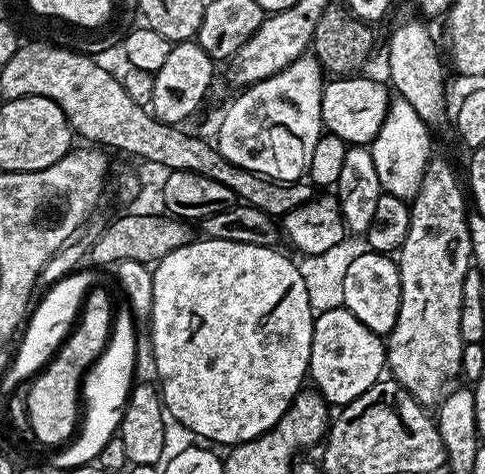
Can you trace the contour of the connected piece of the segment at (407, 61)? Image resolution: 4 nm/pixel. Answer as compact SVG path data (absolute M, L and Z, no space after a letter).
M422 19L407 20L404 24L399 24L391 32L391 37L387 40L387 72L391 75L389 84L397 91L398 99L409 102L413 110L417 110L419 117L428 126L434 126L443 116L443 111L447 108L447 96L443 90L443 66L439 62L439 54L435 50L435 40L431 37L431 32L426 28Z

